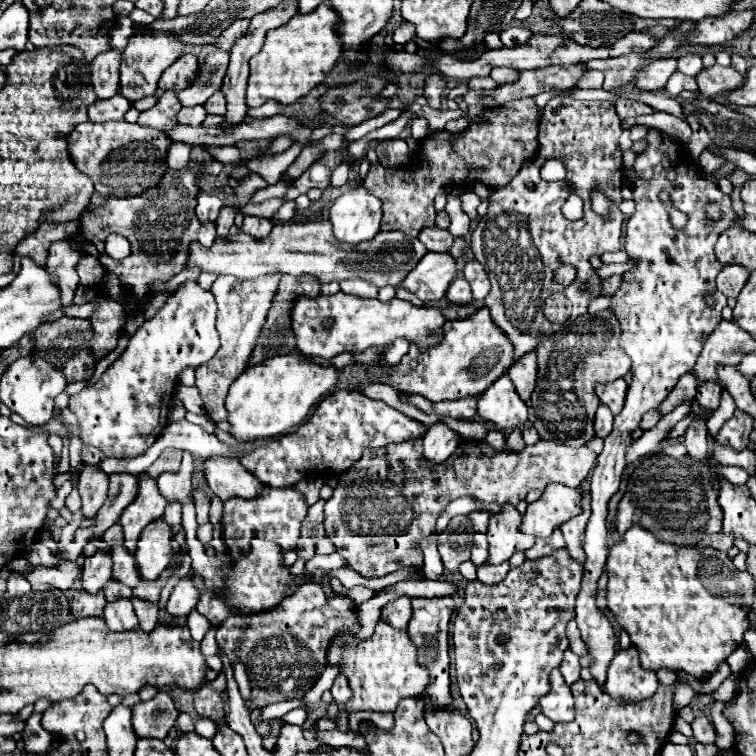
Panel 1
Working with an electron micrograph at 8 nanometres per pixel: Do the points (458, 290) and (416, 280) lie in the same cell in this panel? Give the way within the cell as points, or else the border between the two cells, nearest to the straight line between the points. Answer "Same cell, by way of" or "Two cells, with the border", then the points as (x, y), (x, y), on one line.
Two cells, with the border (444, 299), (445, 293), (447, 292), (449, 285), (460, 274)

